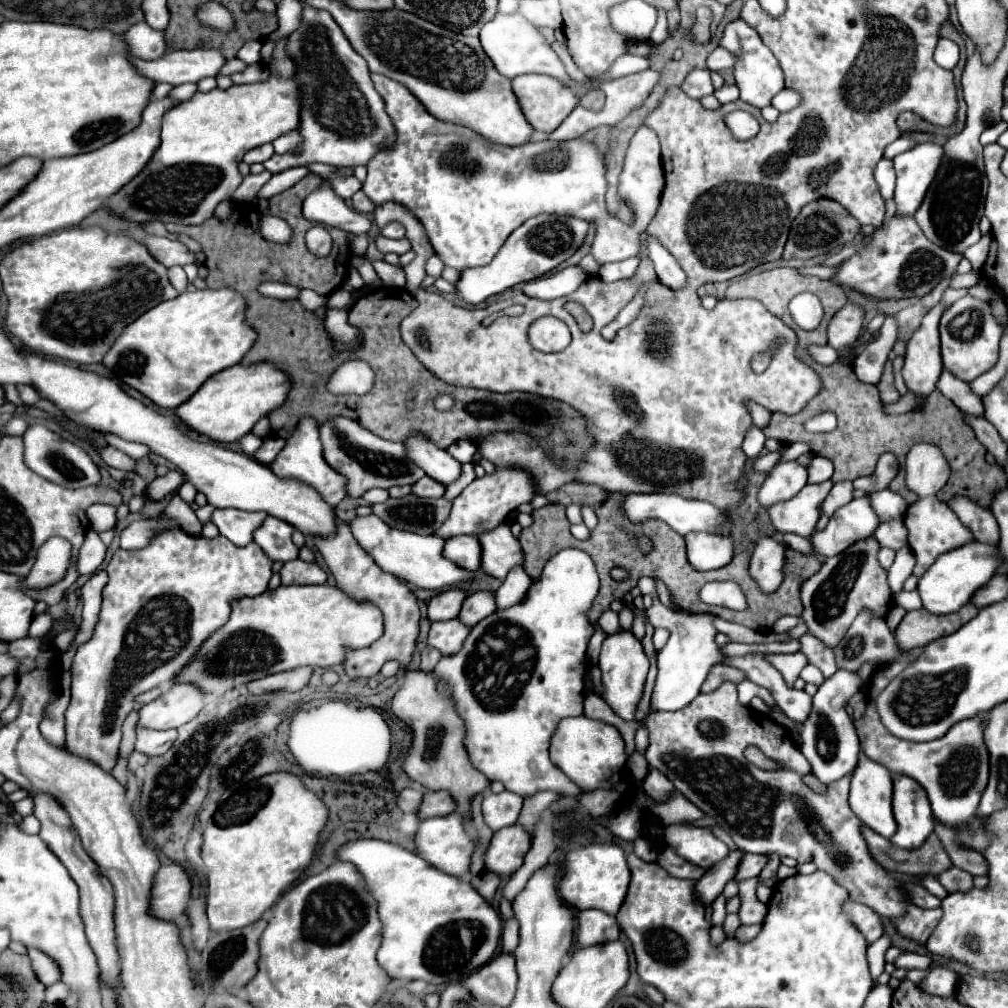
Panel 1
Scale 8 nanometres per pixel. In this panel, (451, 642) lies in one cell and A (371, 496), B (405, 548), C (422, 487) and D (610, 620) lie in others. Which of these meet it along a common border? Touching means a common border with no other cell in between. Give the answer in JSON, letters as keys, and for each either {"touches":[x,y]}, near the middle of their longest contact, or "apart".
{"A":"apart","B":"apart","C":"apart","D":"apart"}

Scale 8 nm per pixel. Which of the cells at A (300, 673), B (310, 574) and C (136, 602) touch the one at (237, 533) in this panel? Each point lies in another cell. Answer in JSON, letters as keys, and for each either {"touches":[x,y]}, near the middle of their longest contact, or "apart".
{"A":"apart","B":"apart","C":{"touches":[234,543]}}

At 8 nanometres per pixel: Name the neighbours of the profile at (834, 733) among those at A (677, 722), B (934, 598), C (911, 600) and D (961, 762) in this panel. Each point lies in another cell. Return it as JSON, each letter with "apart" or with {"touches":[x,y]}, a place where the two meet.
{"A":{"touches":[806,758]},"B":"apart","C":"apart","D":{"touches":[858,740]}}

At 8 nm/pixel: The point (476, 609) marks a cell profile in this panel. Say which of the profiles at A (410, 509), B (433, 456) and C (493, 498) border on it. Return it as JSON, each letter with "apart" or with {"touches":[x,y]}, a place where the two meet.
{"A":"apart","B":"apart","C":"apart"}

